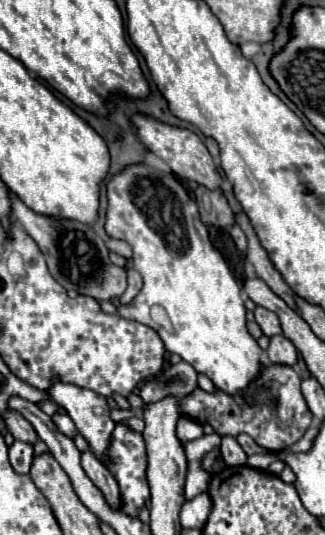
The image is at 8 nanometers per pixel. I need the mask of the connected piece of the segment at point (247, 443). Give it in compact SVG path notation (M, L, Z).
M240 434L239 436L236 437L236 439L248 456L259 453L264 453L264 454L268 453L266 449L259 447L255 443L255 441L253 441L253 439L247 434Z

